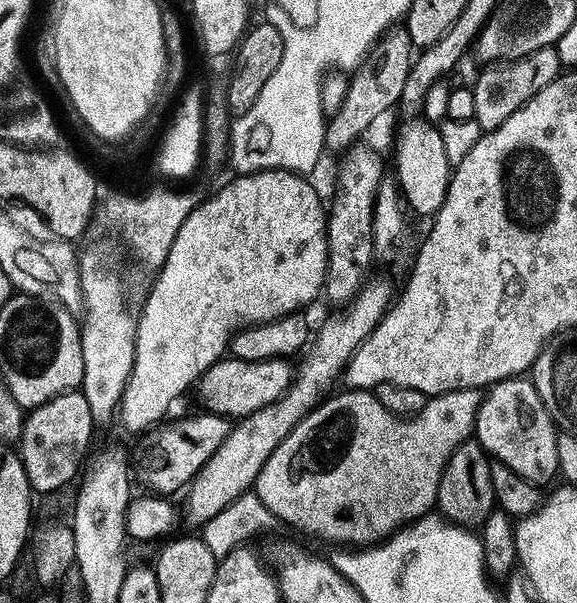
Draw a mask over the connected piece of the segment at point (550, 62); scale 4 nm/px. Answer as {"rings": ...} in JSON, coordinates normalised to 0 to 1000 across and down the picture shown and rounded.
{"rings":[[[953,75],[938,85],[924,85],[915,95],[905,95],[901,101],[880,101],[877,104],[851,104],[830,129],[820,136],[823,151],[821,171],[827,176],[823,202],[832,216],[849,217],[868,211],[889,184],[896,184],[917,164],[929,161],[958,131],[972,119],[972,103],[964,76]]]}

